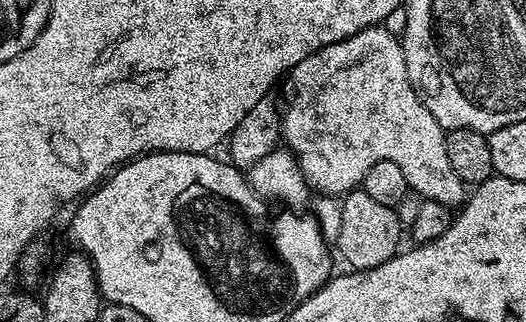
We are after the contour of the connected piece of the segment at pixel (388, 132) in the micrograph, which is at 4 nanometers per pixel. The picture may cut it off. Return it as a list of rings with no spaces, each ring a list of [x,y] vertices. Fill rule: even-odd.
[[[384,25],[369,26],[363,32],[355,32],[355,36],[347,36],[347,40],[319,48],[319,52],[307,56],[307,60],[299,60],[284,79],[284,86],[283,142],[297,157],[306,183],[312,189],[314,186],[325,196],[344,196],[360,187],[371,164],[391,160],[399,164],[403,176],[407,176],[410,191],[423,200],[450,208],[460,207],[466,201],[466,183],[455,176],[455,168],[451,168],[451,159],[447,157],[447,131],[421,103],[421,97],[407,76],[401,38],[385,29]]]

